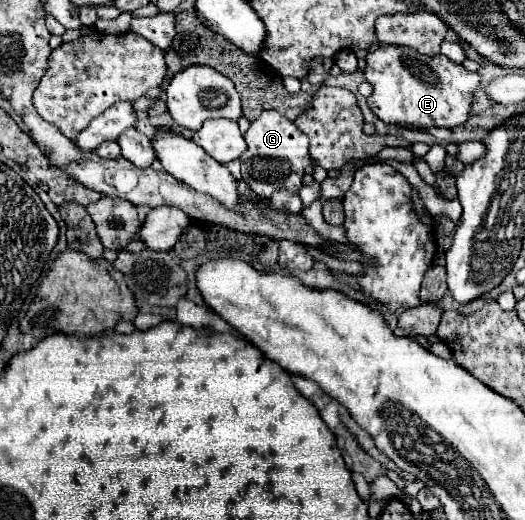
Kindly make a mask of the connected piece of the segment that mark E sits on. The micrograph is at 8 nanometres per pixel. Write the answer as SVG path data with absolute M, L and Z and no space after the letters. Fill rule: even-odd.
M380 44L380 48L372 50L366 56L366 68L362 70L364 80L372 84L372 96L368 98L368 108L386 124L400 124L406 122L410 126L440 126L440 128L454 128L468 120L470 104L472 104L472 90L480 84L478 72L468 72L464 66L450 62L446 56L426 56L406 46L390 46Z

